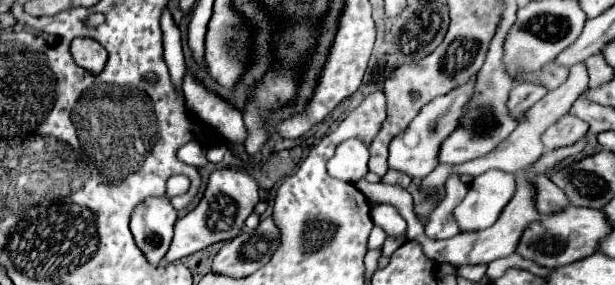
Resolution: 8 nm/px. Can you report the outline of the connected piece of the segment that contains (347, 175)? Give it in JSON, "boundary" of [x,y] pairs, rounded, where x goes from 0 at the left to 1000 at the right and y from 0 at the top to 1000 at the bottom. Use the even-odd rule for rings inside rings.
{"boundary":[[[571,488],[548,516],[545,544],[532,572],[532,593],[548,628],[580,642],[597,607],[597,558],[600,558],[597,516],[587,509],[587,495]]]}

